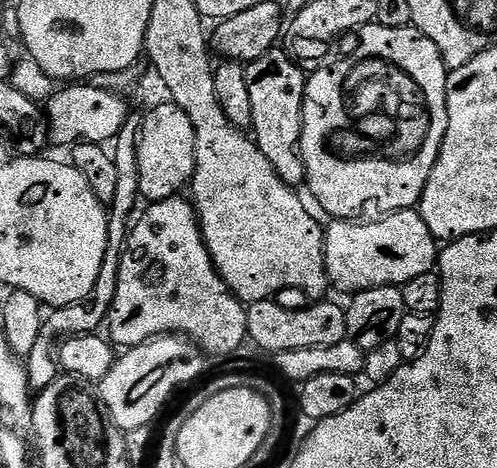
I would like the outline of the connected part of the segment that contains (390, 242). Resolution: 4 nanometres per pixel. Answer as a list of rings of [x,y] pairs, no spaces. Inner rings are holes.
[[[419,211],[393,212],[383,218],[376,218],[373,224],[351,220],[332,220],[324,228],[324,268],[328,271],[328,282],[333,289],[341,288],[348,294],[368,291],[374,287],[388,285],[402,286],[418,274],[433,271],[438,264],[438,242],[430,234]]]

